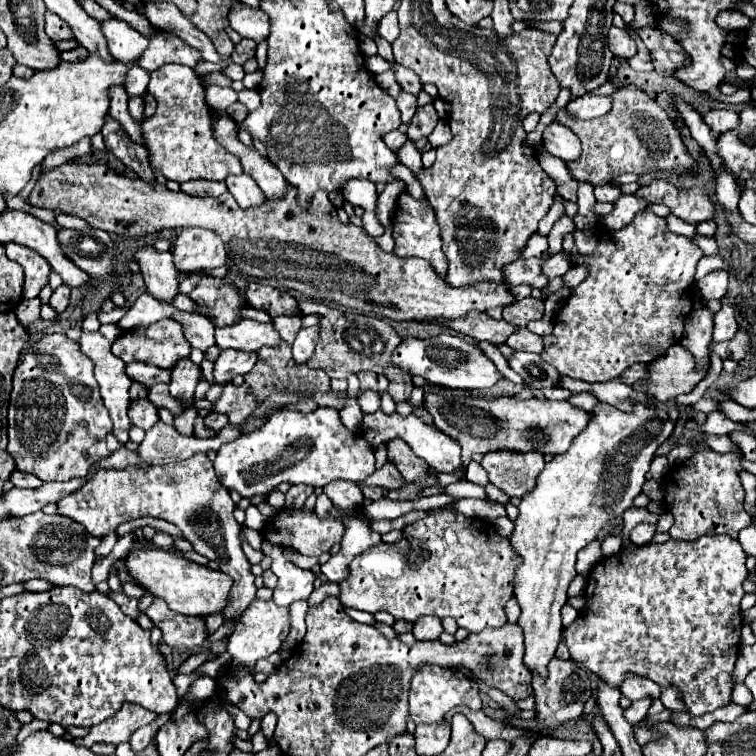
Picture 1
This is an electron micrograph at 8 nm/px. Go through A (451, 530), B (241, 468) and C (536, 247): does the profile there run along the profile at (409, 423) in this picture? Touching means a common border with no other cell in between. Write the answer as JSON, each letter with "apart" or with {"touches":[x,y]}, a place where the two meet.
{"A":"apart","B":{"touches":[367,440]},"C":"apart"}

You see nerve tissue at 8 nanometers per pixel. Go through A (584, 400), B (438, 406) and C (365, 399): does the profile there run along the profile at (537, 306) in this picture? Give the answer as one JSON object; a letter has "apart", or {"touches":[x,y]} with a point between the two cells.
{"A":"apart","B":"apart","C":"apart"}

